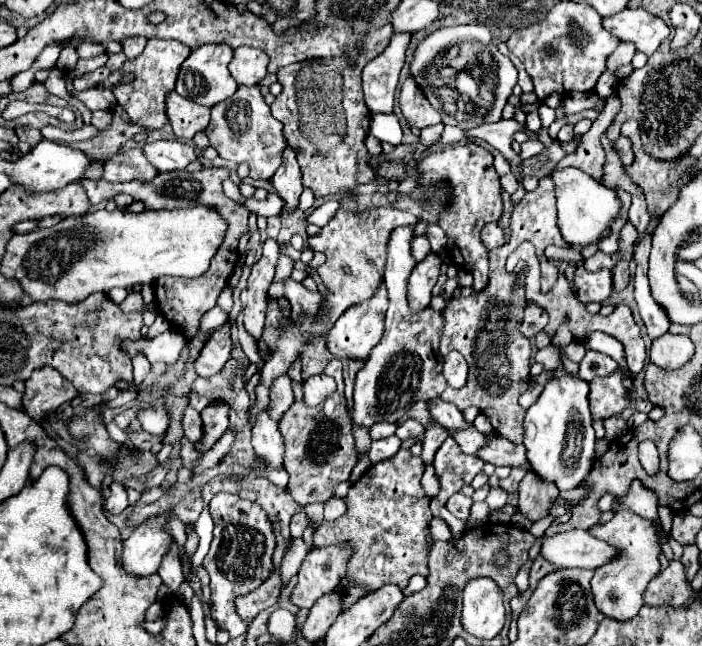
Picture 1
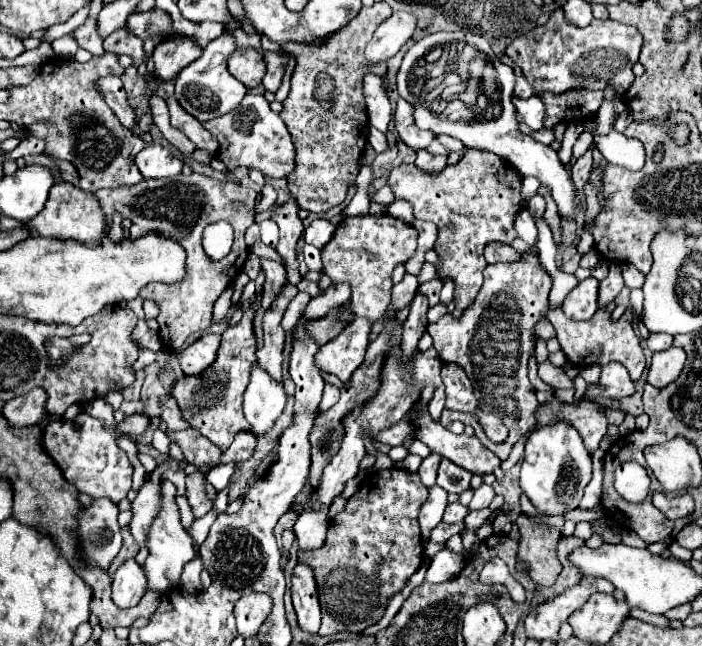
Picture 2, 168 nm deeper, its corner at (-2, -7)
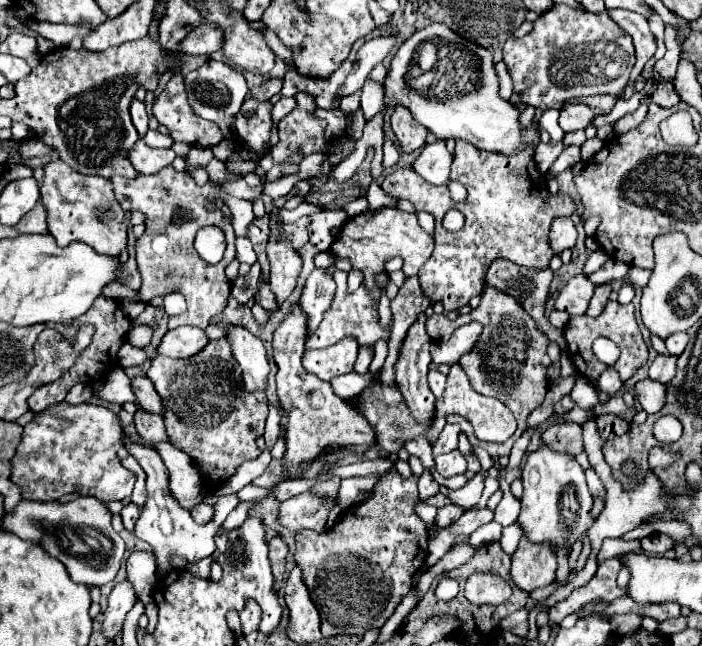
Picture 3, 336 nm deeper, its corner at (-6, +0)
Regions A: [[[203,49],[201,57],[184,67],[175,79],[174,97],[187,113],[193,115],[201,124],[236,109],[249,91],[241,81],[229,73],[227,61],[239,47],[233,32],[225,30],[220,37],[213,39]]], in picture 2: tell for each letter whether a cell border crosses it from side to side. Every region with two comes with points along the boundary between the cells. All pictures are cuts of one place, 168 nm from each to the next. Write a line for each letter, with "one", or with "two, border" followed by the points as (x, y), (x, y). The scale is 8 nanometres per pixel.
A: one

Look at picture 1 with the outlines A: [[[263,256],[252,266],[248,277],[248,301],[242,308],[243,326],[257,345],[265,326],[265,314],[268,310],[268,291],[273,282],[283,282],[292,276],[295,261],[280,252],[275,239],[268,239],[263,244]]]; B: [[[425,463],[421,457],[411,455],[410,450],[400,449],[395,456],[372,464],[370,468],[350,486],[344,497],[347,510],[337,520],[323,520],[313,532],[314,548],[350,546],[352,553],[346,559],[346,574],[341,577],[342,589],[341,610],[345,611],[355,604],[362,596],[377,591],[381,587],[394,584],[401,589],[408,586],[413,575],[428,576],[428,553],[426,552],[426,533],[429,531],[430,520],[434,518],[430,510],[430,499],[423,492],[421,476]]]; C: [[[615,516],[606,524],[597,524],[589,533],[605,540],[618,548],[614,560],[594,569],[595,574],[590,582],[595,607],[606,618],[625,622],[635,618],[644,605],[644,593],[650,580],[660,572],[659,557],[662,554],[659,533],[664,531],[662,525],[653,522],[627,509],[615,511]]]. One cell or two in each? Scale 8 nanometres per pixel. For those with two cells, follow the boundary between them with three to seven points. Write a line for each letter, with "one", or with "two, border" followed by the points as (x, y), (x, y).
A: two, border (280, 252), (274, 266), (273, 281)
B: one
C: one

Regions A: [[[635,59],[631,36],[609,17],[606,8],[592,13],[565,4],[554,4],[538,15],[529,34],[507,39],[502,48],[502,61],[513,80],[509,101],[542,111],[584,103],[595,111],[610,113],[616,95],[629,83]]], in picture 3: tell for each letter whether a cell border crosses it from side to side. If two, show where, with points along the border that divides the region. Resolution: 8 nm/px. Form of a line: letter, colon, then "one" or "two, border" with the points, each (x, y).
A: two, border (615, 95), (609, 93), (572, 98), (564, 106)

